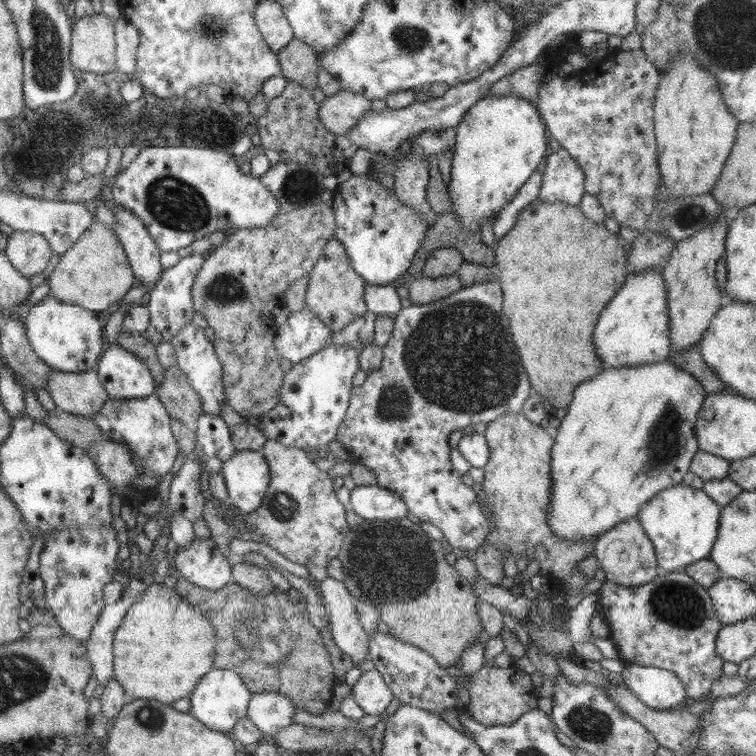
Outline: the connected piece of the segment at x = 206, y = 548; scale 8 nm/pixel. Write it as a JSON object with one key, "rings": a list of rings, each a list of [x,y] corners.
{"rings":[[[194,536],[194,539],[186,547],[178,547],[174,557],[175,571],[181,581],[189,581],[204,589],[220,590],[234,582],[231,566],[218,545],[211,539],[201,540]]]}

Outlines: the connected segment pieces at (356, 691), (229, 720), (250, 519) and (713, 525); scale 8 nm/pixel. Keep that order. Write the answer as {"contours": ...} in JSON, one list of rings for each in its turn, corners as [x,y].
{"contours":[[[[376,669],[362,671],[360,678],[352,687],[351,695],[366,715],[374,716],[381,715],[393,699],[392,691]]],[[[212,669],[204,674],[196,688],[190,694],[191,707],[189,713],[212,730],[229,733],[236,722],[247,716],[248,702],[253,693],[242,682],[240,675],[233,670]]],[[[267,439],[260,452],[269,466],[269,487],[260,507],[242,516],[250,530],[234,528],[226,520],[234,539],[264,543],[291,562],[306,567],[316,581],[328,578],[328,562],[337,558],[342,542],[350,527],[346,521],[346,508],[339,502],[333,479],[320,470],[312,457],[302,448],[284,446],[277,440]]],[[[678,484],[661,490],[640,507],[636,520],[640,521],[646,537],[650,539],[656,553],[660,570],[675,572],[678,568],[701,559],[708,559],[720,528],[721,507],[702,490]]]]}

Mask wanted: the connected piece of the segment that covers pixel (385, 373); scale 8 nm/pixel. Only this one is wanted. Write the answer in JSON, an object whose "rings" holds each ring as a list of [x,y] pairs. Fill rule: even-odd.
{"rings":[[[497,280],[476,282],[474,286],[461,288],[454,294],[436,300],[430,304],[413,305],[410,308],[402,308],[398,315],[393,318],[393,331],[388,342],[382,347],[383,357],[381,367],[369,373],[362,386],[354,386],[351,390],[349,407],[344,420],[340,423],[335,439],[347,449],[349,458],[354,462],[364,465],[373,470],[376,475],[377,485],[394,491],[400,495],[406,504],[411,518],[418,522],[429,522],[436,526],[444,534],[444,539],[453,548],[462,551],[477,550],[486,542],[490,535],[488,520],[480,509],[476,491],[462,481],[462,475],[452,466],[449,452],[451,448],[447,445],[447,439],[454,430],[463,430],[466,426],[476,425],[479,422],[492,422],[506,413],[520,413],[526,399],[533,390],[525,368],[518,360],[518,352],[512,344],[510,332],[508,332],[508,318],[502,314],[503,293]]]}

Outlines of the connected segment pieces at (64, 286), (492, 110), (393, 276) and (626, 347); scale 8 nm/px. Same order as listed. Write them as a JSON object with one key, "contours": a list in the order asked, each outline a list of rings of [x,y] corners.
{"contours":[[[[94,220],[82,236],[64,254],[59,255],[57,266],[46,280],[50,295],[62,303],[99,312],[115,308],[132,288],[136,277],[116,233]]],[[[516,95],[504,97],[488,96],[480,99],[465,113],[455,127],[455,147],[453,148],[452,170],[450,170],[449,199],[453,212],[457,214],[464,230],[476,230],[491,216],[499,213],[530,178],[531,174],[545,164],[550,152],[547,132],[536,102],[518,98]]],[[[371,172],[360,174],[360,176],[353,175],[349,180],[346,180],[344,183],[340,183],[332,192],[334,196],[333,204],[331,207],[335,216],[336,223],[335,235],[333,238],[344,245],[352,268],[370,285],[392,285],[396,279],[402,278],[402,276],[404,276],[407,270],[410,268],[413,258],[415,257],[416,252],[418,252],[418,249],[424,240],[426,231],[429,229],[429,224],[423,217],[423,214],[420,211],[417,211],[414,207],[400,202],[400,200],[398,200],[397,196],[395,195],[395,191],[391,191],[390,189],[387,189],[385,186],[383,186]]],[[[663,268],[626,277],[620,291],[602,310],[593,334],[596,354],[604,368],[622,368],[665,361],[670,356],[669,316]]]]}

